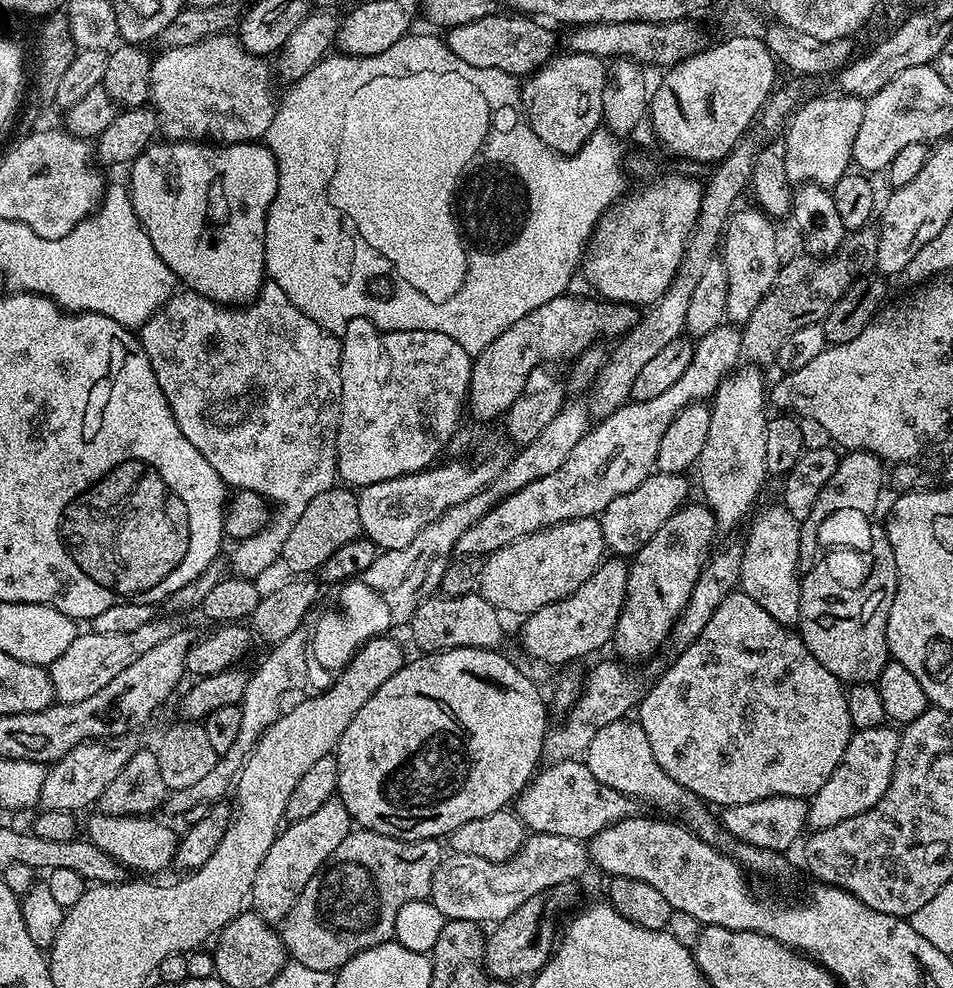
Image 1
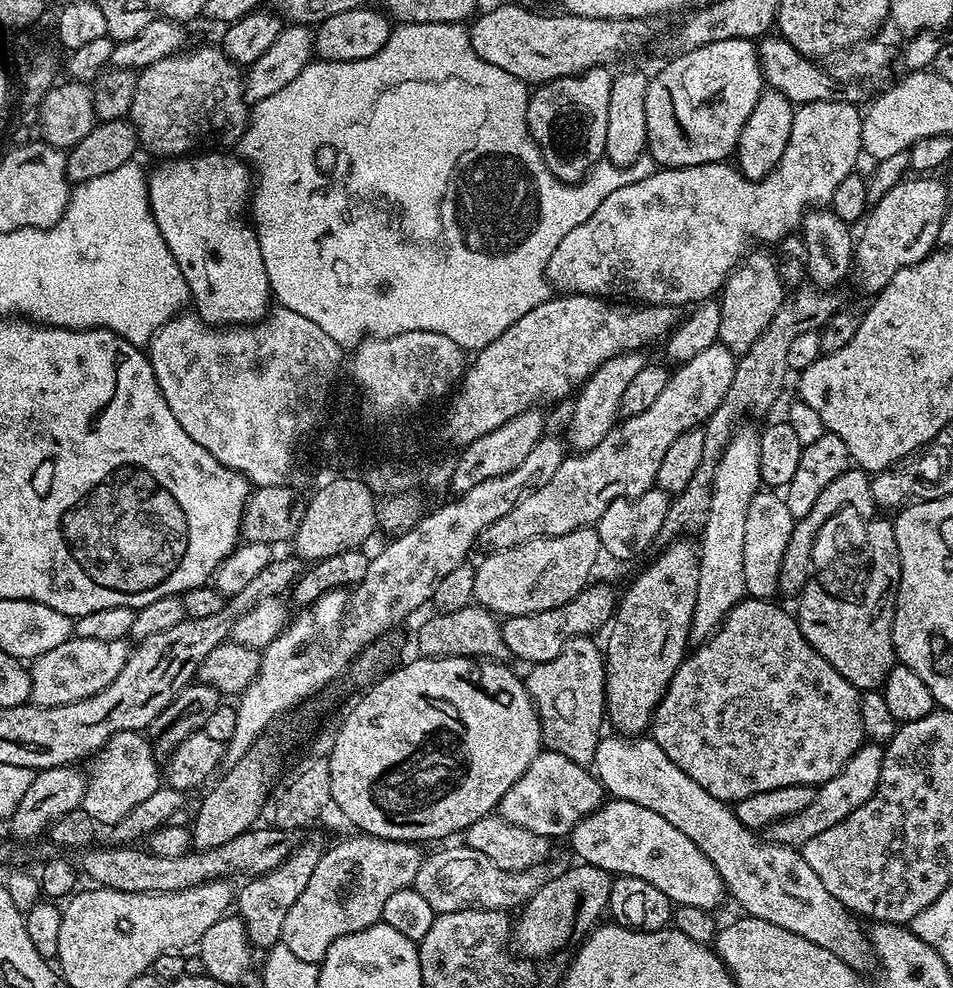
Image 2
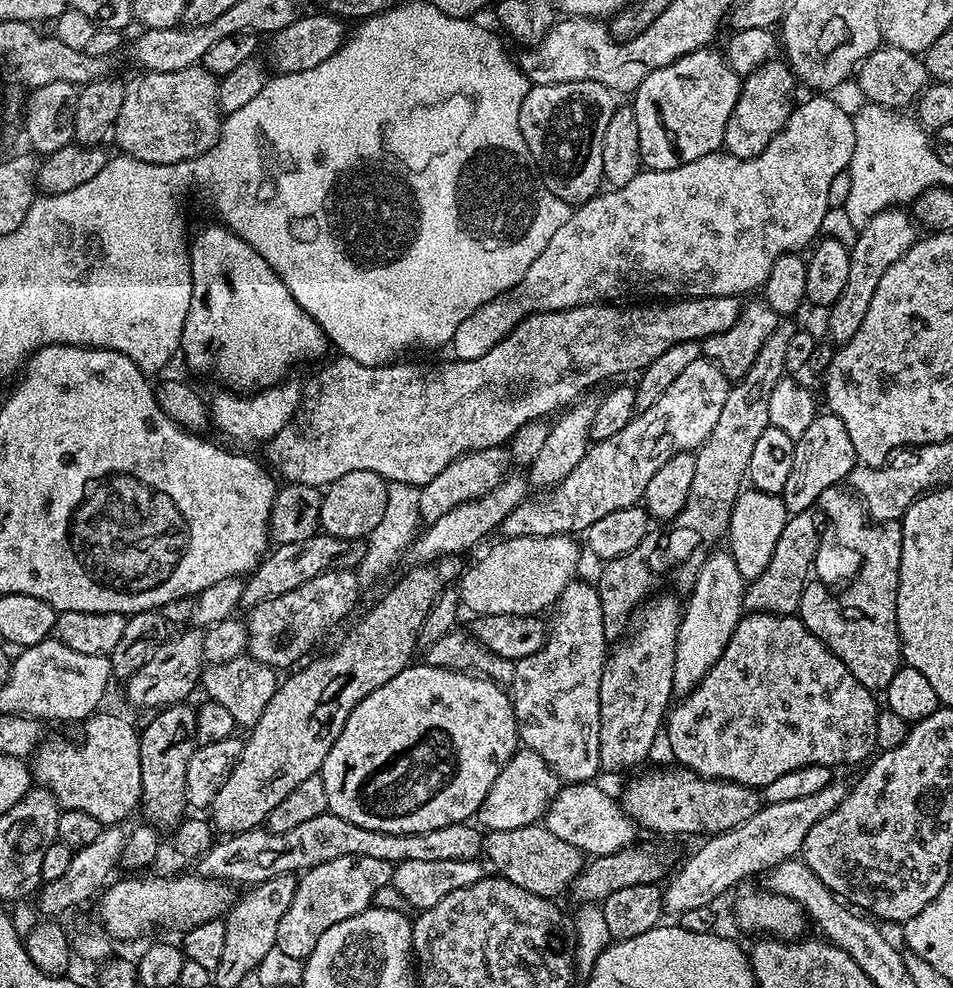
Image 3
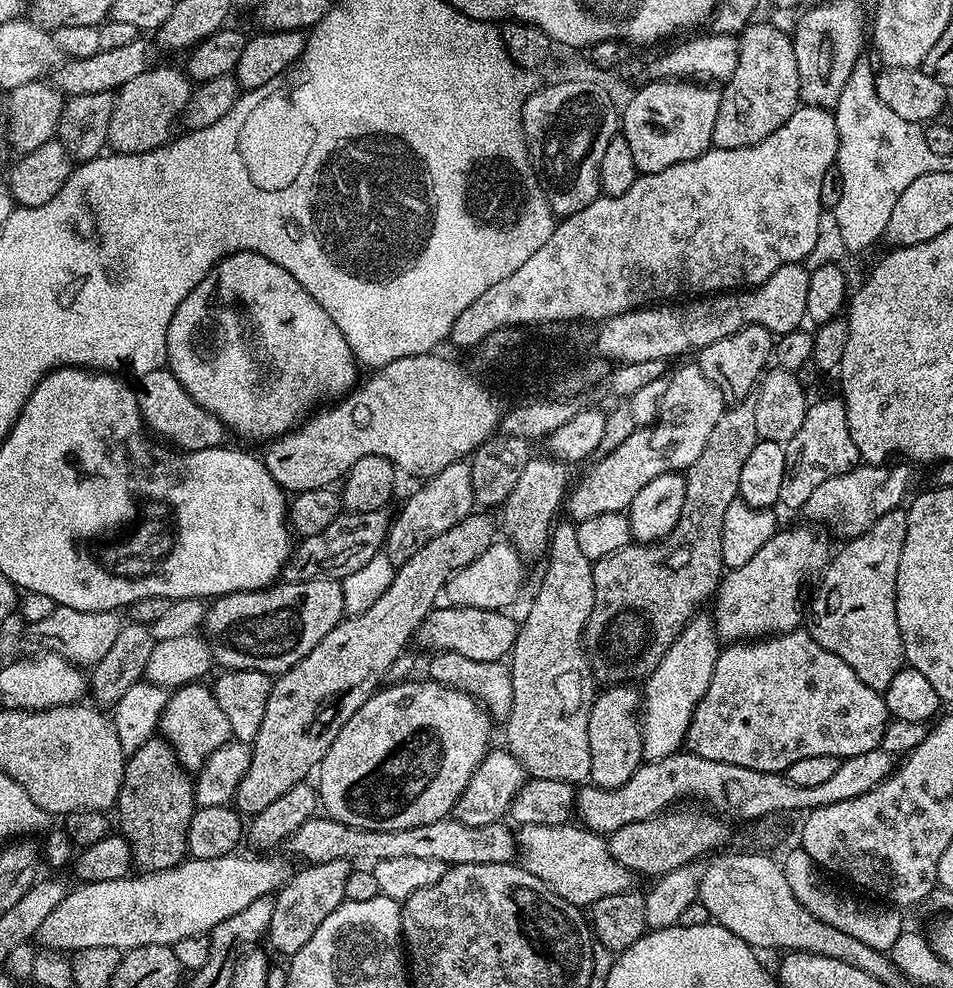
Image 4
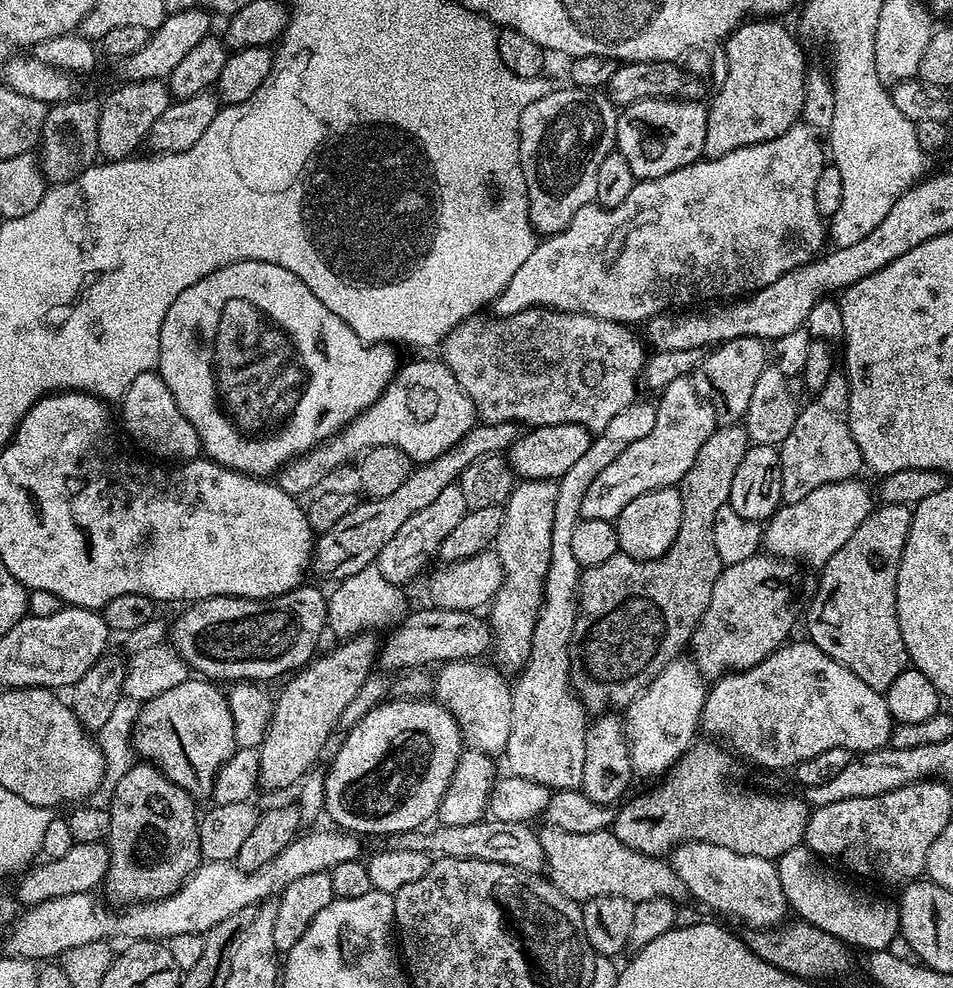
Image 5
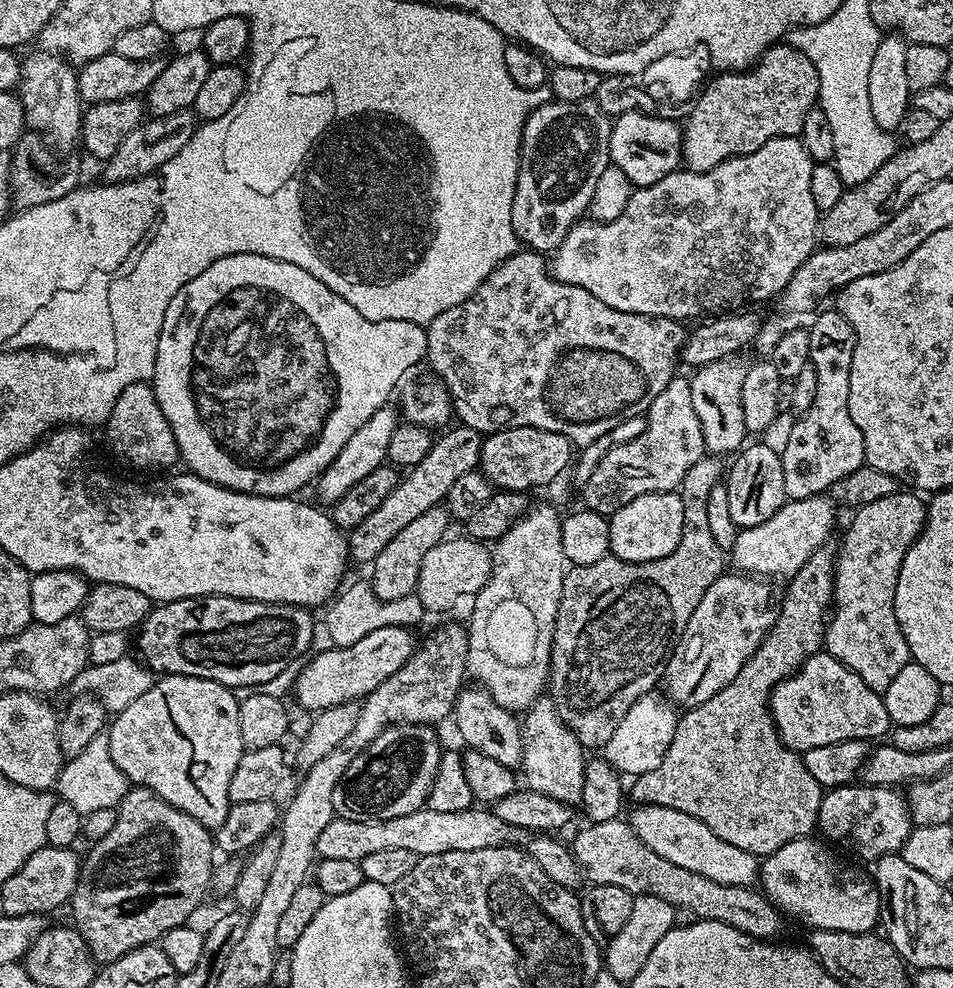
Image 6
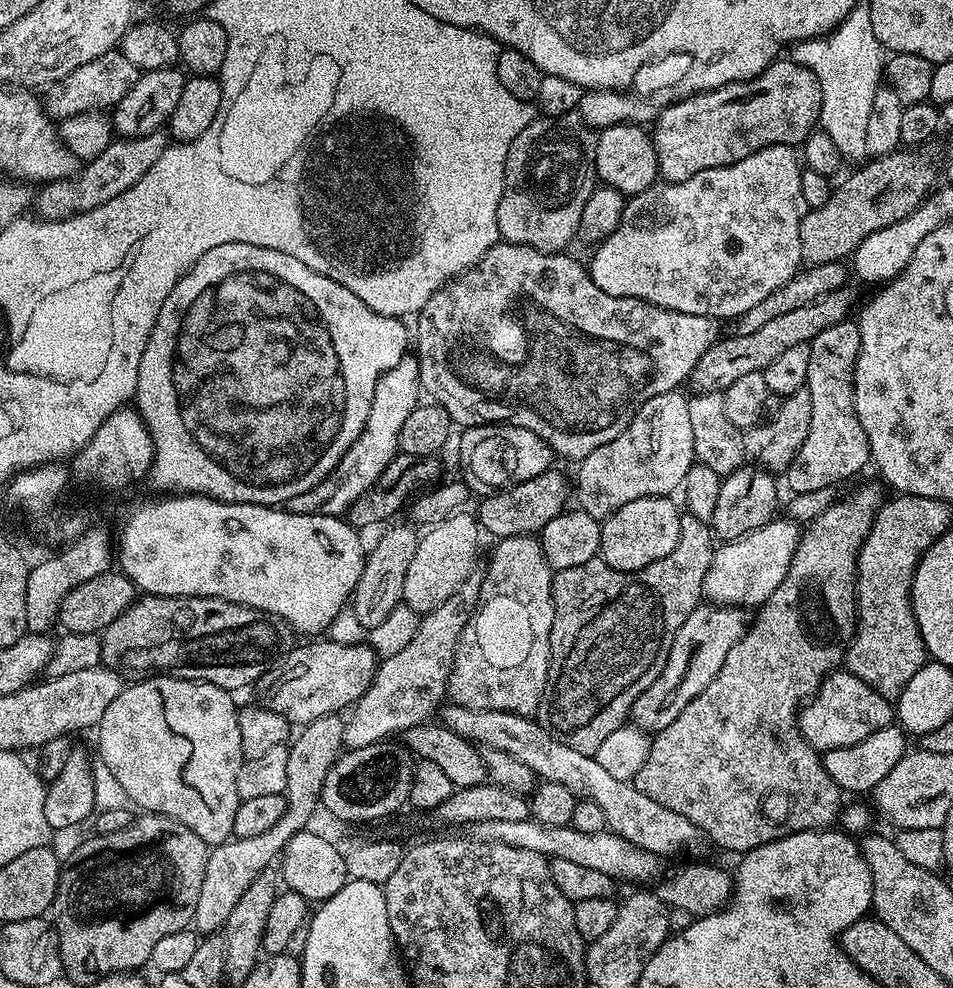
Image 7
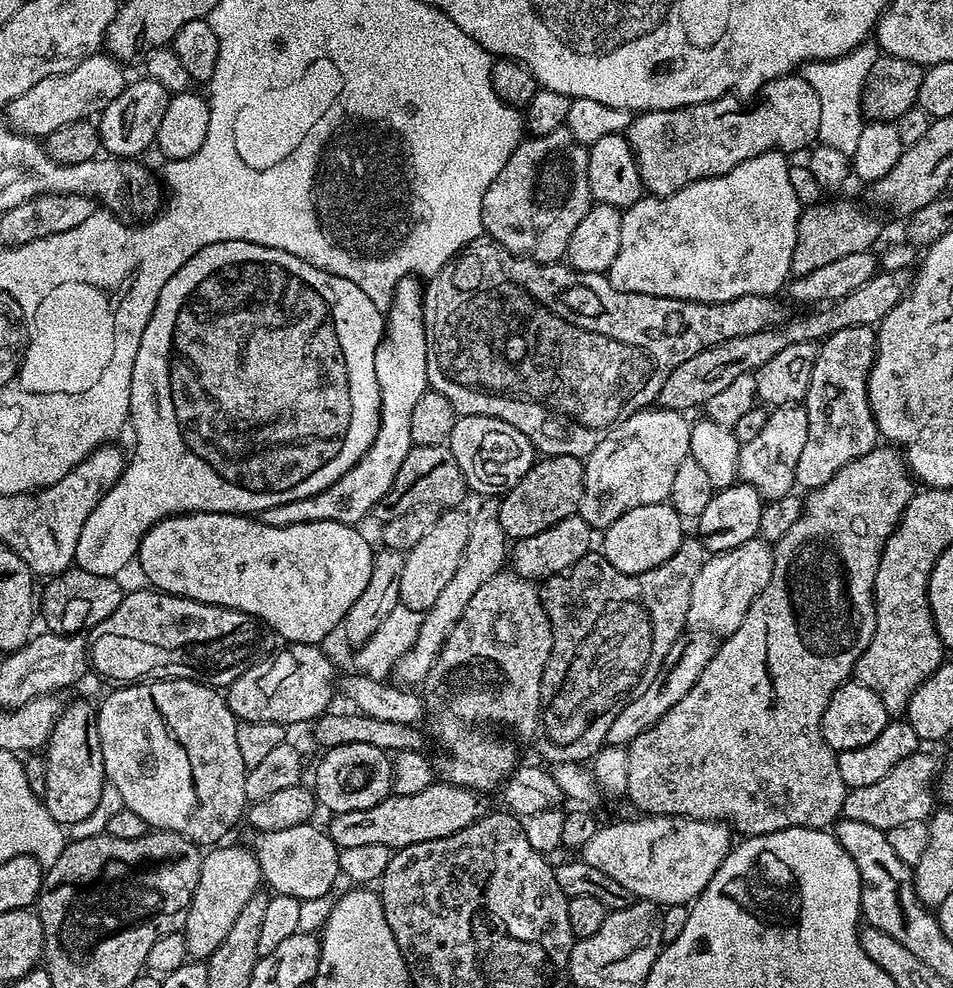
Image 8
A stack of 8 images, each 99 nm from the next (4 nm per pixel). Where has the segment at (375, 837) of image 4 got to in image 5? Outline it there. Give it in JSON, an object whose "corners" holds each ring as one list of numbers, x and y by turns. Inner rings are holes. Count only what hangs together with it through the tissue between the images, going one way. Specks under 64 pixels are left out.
{"corners":[[485,818,470,826,446,826,440,824,433,832,413,830,401,832,395,837,395,847,402,850,424,851,433,858,453,856,467,860,485,860,486,862,502,862,506,866,514,866,523,872,540,874,545,871,542,842,537,829,528,824,514,822,498,822]]}

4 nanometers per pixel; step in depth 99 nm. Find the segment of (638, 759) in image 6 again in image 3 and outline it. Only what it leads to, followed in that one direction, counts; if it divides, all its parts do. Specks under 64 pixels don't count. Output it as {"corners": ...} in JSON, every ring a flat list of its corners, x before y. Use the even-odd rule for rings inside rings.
{"corners":[[716,548,707,553,703,560,692,584,688,602,686,600,683,605,675,636,672,689,678,696,692,692,714,666,729,644,740,617,744,614,743,598,746,582,734,563,732,553,724,548]]}

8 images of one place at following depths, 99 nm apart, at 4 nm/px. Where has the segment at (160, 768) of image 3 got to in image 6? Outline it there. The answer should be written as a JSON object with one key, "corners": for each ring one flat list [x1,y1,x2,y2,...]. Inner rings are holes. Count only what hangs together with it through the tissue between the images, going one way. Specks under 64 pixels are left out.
{"corners":[[139,786,131,787,118,805,118,815,113,829,110,830,105,837,95,841,91,845,92,849,88,852,88,857,83,857,80,866,80,880,76,883,76,888,72,892,70,901,70,909,72,908,72,920,77,932,82,934,82,938,86,942,86,946,90,950,93,960,97,965,103,966,114,962,118,958,122,958,131,952,137,952,140,948,147,948,155,945,157,942,163,941,167,932,175,928,183,928,189,923,188,920,200,908,200,903,204,900,204,895,208,892,208,887,212,884,212,852,214,853,214,836,213,833,202,822,198,822,190,814,186,814,182,810,178,810,174,806,170,806,154,795,149,788,141,788]]}

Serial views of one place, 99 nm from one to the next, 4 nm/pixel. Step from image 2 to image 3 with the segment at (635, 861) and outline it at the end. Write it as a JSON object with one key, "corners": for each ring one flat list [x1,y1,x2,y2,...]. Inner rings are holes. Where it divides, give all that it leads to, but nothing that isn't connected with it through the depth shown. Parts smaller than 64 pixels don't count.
{"corners":[[596,782,565,783,550,802,542,821,550,834,562,838,562,842,570,842,570,846,588,858,614,854,637,843,638,825,620,807,619,799,611,800,598,785]]}

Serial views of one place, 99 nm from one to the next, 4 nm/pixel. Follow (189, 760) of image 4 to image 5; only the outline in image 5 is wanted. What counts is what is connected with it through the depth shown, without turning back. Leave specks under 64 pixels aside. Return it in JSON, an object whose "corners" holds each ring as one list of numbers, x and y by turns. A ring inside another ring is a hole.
{"corners":[[190,678,158,698,143,701,140,717,136,719,136,728,132,732,132,747,140,752,145,761,151,762,163,772,164,777,186,790,194,798,212,796,216,786,216,776,227,760,233,759,237,751,234,734,234,721,231,718,227,695,219,692,217,685,207,678]]}

